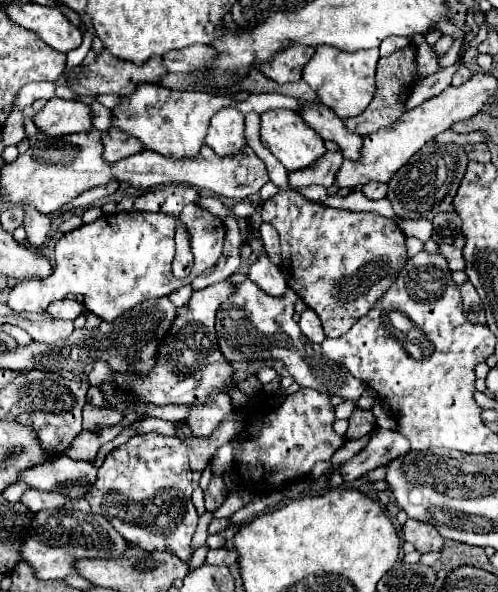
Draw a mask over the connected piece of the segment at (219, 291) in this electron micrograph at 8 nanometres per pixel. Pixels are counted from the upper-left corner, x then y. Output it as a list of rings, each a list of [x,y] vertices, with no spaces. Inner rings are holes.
[[[219,281],[211,287],[193,291],[193,297],[187,307],[179,309],[177,319],[173,321],[173,327],[165,339],[165,345],[161,345],[157,355],[157,365],[153,367],[149,377],[137,377],[137,375],[121,375],[115,373],[115,385],[119,389],[129,389],[133,397],[137,399],[135,405],[131,405],[135,411],[143,411],[147,403],[155,405],[169,405],[169,403],[183,403],[193,405],[187,425],[195,435],[211,435],[223,417],[235,413],[231,405],[231,397],[227,393],[227,387],[231,385],[231,373],[233,367],[225,361],[217,347],[215,337],[215,313],[219,305],[233,295],[235,285],[225,281]]]

